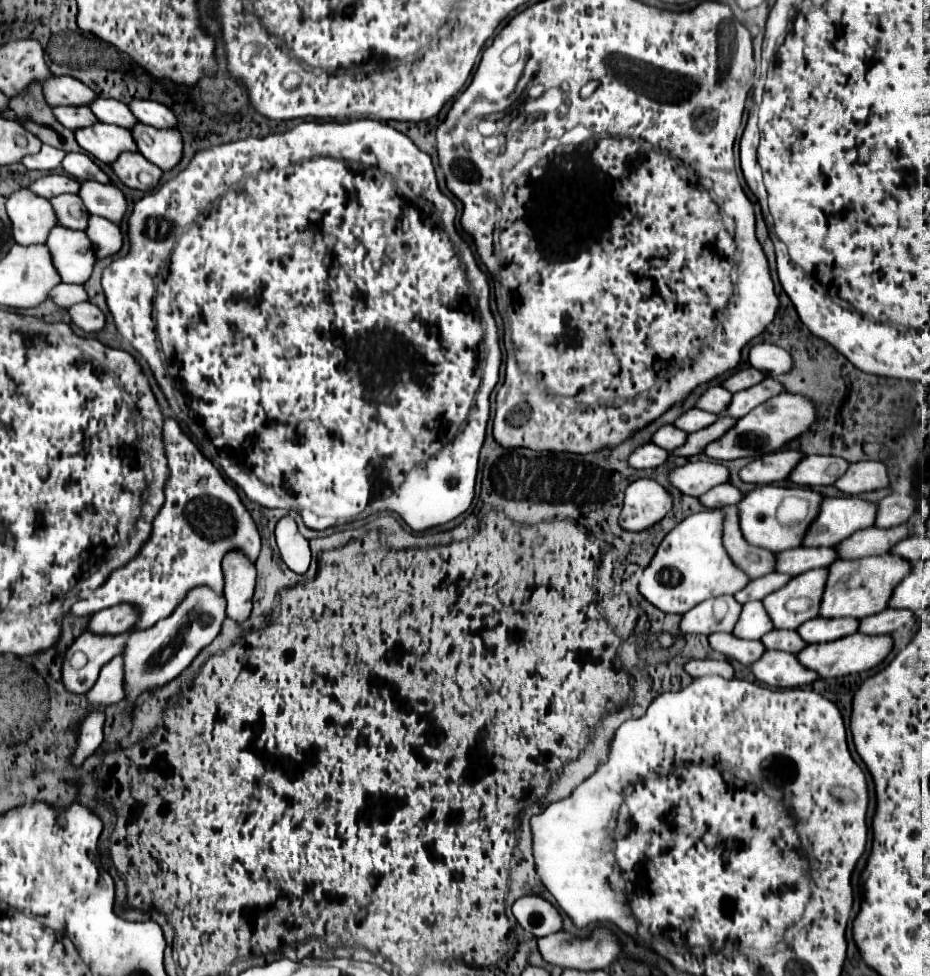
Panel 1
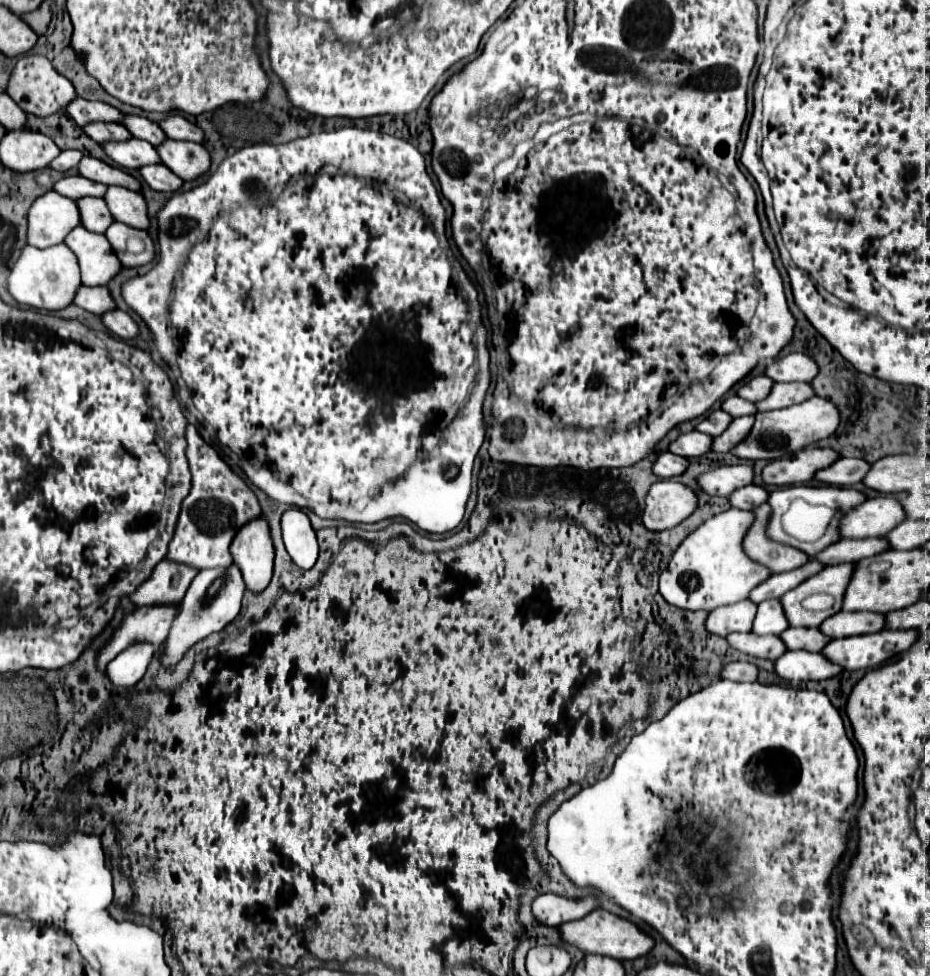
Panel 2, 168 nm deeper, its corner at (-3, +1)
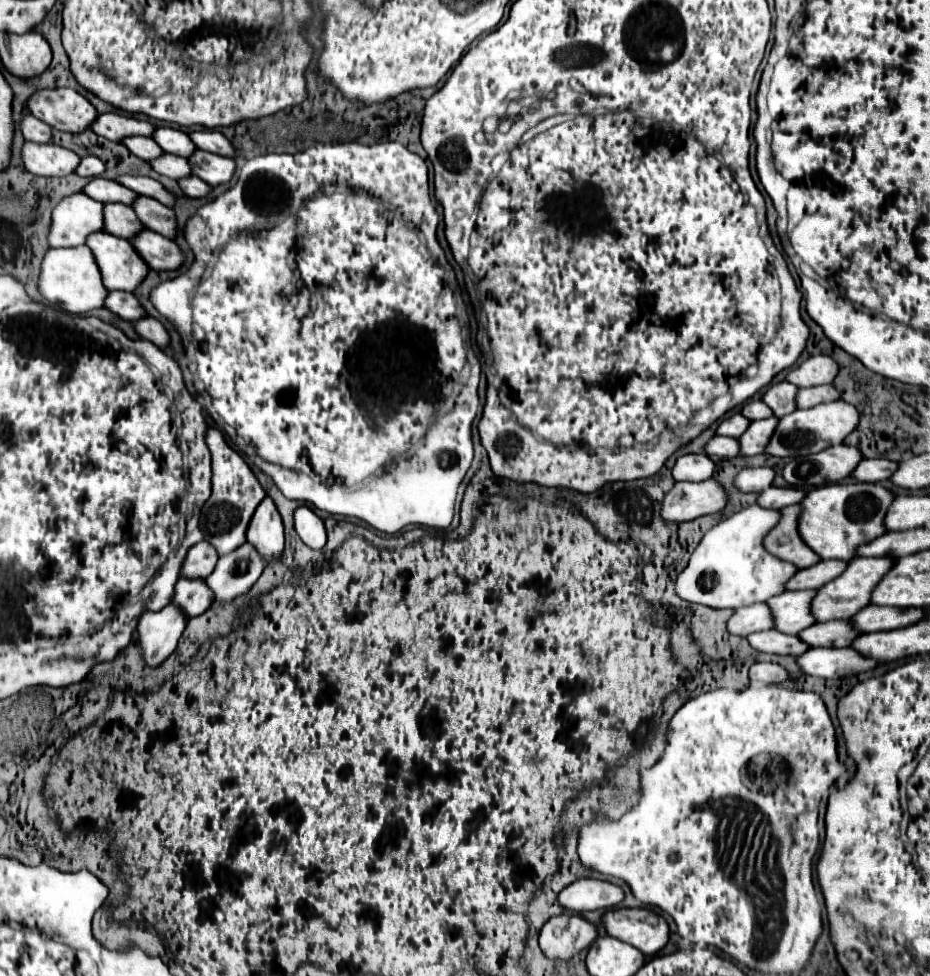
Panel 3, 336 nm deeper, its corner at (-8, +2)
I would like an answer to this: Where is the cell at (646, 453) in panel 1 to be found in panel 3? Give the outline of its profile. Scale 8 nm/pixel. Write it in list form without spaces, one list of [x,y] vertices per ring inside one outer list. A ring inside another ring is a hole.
[[[684,455],[674,465],[674,479],[676,481],[706,481],[714,475],[714,461],[708,455]]]

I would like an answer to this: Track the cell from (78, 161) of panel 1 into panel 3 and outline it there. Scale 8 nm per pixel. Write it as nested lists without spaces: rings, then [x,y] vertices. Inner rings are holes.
[[[122,175],[122,177],[118,179],[118,183],[126,185],[128,189],[136,191],[138,195],[146,195],[146,197],[158,199],[158,201],[164,203],[166,207],[174,207],[174,203],[176,203],[176,197],[174,197],[170,191],[166,191],[166,189],[162,187],[162,183],[158,183],[158,181],[150,179],[150,177],[132,177],[132,175]]]

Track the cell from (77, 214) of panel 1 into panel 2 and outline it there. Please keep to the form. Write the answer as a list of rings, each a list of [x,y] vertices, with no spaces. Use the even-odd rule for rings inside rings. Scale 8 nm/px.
[[[87,196],[87,198],[75,200],[75,204],[81,214],[81,226],[91,232],[103,234],[109,228],[109,224],[113,222],[113,216],[107,212],[107,206],[101,198]]]

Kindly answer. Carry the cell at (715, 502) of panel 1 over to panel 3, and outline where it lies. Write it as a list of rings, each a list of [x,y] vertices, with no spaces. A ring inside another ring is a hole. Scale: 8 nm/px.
[[[768,487],[766,491],[760,493],[758,497],[758,505],[766,507],[766,509],[784,509],[788,505],[796,505],[800,503],[800,499],[804,499],[806,491],[802,489],[792,489],[792,487]]]

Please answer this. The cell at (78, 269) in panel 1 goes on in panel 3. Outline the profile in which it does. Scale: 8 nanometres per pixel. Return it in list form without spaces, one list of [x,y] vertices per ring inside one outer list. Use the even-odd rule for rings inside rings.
[[[106,231],[92,233],[86,243],[102,271],[104,287],[108,291],[136,291],[150,267],[140,259],[130,241],[114,237]]]

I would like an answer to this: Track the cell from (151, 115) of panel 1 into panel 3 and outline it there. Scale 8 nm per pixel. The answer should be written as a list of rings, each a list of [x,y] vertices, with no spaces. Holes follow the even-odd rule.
[[[210,129],[194,131],[190,133],[190,139],[196,143],[198,149],[204,149],[222,157],[236,157],[236,149],[232,147],[232,143],[228,143],[228,139],[220,131],[210,131]]]

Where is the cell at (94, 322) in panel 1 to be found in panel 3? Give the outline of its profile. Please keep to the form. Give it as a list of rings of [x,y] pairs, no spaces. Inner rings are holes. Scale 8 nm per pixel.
[[[144,317],[140,321],[134,323],[136,325],[136,333],[148,341],[152,341],[156,347],[168,347],[170,345],[170,333],[166,331],[166,327],[154,319],[154,317]]]

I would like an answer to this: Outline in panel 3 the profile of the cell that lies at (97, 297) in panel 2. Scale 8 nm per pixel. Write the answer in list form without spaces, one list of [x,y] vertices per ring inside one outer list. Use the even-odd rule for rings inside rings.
[[[110,291],[104,307],[108,307],[110,311],[114,311],[116,315],[128,321],[138,321],[148,315],[146,309],[140,305],[140,301],[134,297],[134,293],[126,293],[126,291]]]

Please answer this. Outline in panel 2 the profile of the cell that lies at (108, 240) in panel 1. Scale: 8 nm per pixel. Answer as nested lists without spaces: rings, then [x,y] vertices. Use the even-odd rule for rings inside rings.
[[[113,222],[107,232],[105,232],[113,252],[117,254],[119,262],[123,266],[141,266],[141,264],[147,264],[153,260],[153,254],[155,254],[155,248],[153,248],[153,240],[149,238],[149,234],[145,230],[135,230],[127,224],[121,224],[121,222]],[[131,238],[137,238],[143,242],[143,250],[141,252],[131,252],[129,248],[129,240]]]

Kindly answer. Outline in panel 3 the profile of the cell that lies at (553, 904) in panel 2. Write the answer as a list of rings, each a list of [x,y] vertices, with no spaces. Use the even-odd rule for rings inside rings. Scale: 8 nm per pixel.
[[[576,879],[576,883],[570,883],[558,895],[560,905],[568,907],[574,913],[610,909],[616,907],[622,899],[624,891],[618,885],[600,879]]]

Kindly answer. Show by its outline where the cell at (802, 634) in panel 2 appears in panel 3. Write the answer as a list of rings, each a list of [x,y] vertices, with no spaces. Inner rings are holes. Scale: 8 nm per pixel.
[[[828,621],[814,623],[804,629],[798,637],[806,641],[810,647],[850,647],[854,639],[860,635],[850,621]]]

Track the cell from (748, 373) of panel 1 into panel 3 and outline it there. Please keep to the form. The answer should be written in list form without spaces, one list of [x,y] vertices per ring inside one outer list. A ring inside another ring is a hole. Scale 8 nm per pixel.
[[[782,381],[778,385],[772,385],[764,393],[762,401],[774,411],[776,417],[784,417],[784,415],[796,411],[796,391],[798,391],[796,385],[788,383],[788,381]]]

